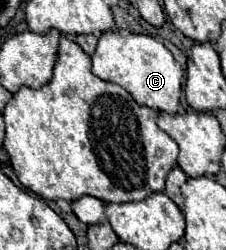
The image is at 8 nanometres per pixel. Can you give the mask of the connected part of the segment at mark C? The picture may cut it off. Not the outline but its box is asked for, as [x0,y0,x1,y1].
[92,32,184,114]

